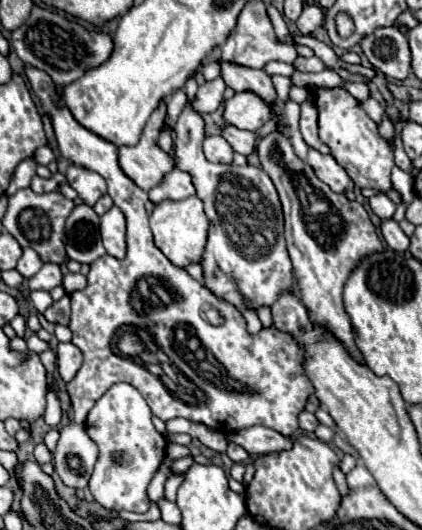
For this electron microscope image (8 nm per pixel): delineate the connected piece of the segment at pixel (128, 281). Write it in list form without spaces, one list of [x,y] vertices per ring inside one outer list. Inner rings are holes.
[[[25,67],[25,73],[31,83],[31,89],[43,103],[43,111],[53,121],[61,157],[69,159],[79,167],[99,173],[107,181],[107,193],[111,195],[113,203],[125,213],[127,219],[127,257],[115,259],[103,255],[101,259],[93,261],[91,271],[87,275],[87,287],[69,293],[71,299],[69,329],[73,331],[73,345],[77,345],[85,357],[77,375],[67,383],[67,393],[71,397],[71,407],[73,407],[73,421],[83,425],[95,401],[113,383],[123,381],[133,385],[143,395],[153,415],[157,415],[163,421],[169,421],[173,417],[183,417],[195,423],[203,423],[215,431],[227,431],[227,433],[253,425],[263,425],[283,435],[295,435],[299,431],[297,417],[305,409],[305,403],[313,389],[303,369],[305,349],[293,341],[291,333],[283,333],[273,325],[267,329],[263,327],[257,335],[251,335],[247,331],[245,317],[241,315],[239,309],[235,309],[235,305],[219,299],[203,283],[195,281],[185,269],[169,263],[169,259],[165,259],[165,255],[153,243],[153,235],[149,229],[149,215],[145,211],[145,203],[149,197],[121,171],[117,159],[117,147],[93,135],[89,129],[81,127],[73,119],[69,109],[57,109],[55,101],[59,99],[59,95],[49,75],[45,75],[45,71],[37,71],[35,67]],[[211,305],[223,313],[223,317],[227,319],[225,325],[213,327],[203,319],[203,311]],[[163,353],[169,359],[167,367],[163,367]]]

